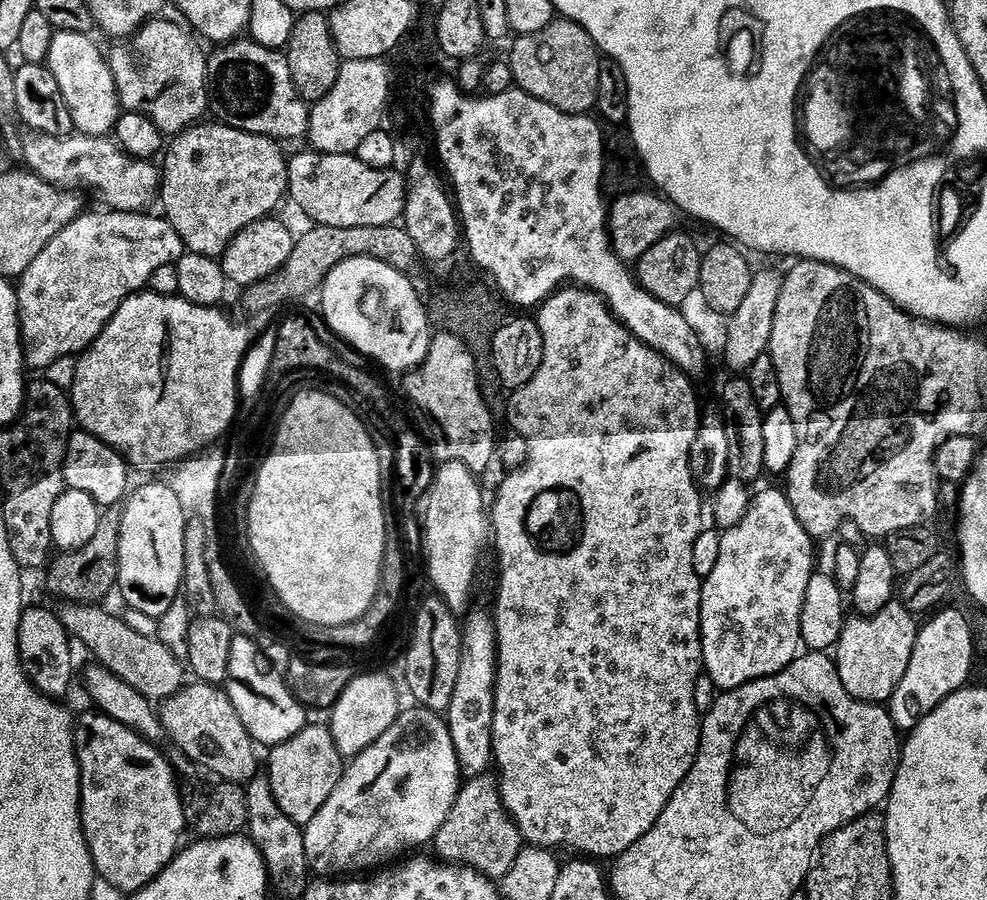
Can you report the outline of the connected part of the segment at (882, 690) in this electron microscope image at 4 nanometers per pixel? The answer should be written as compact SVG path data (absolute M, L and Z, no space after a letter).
M893 602L885 612L877 616L857 615L855 619L849 619L844 625L844 633L834 652L836 669L840 672L846 690L850 690L850 694L854 698L867 704L883 705L885 702L891 701L912 661L912 655L916 650L917 617L909 612L903 603Z

